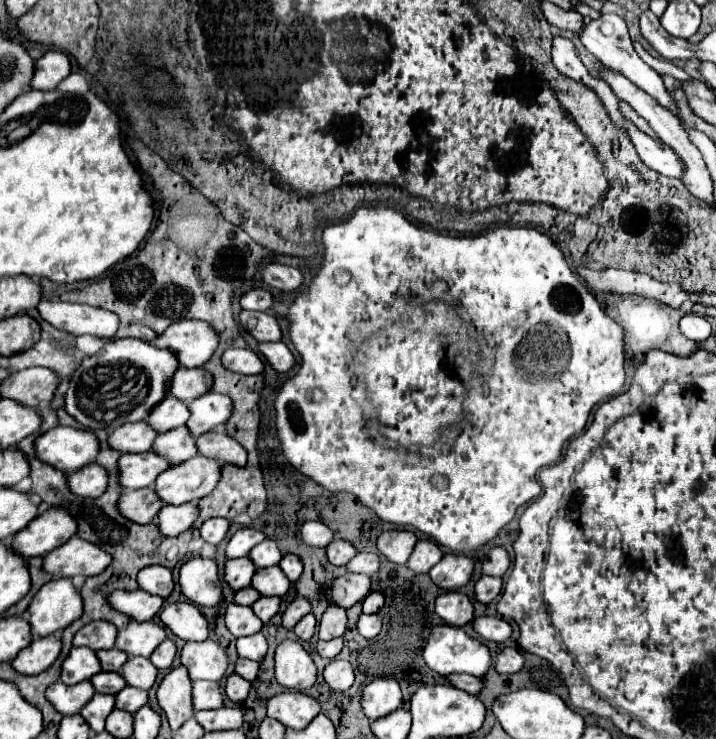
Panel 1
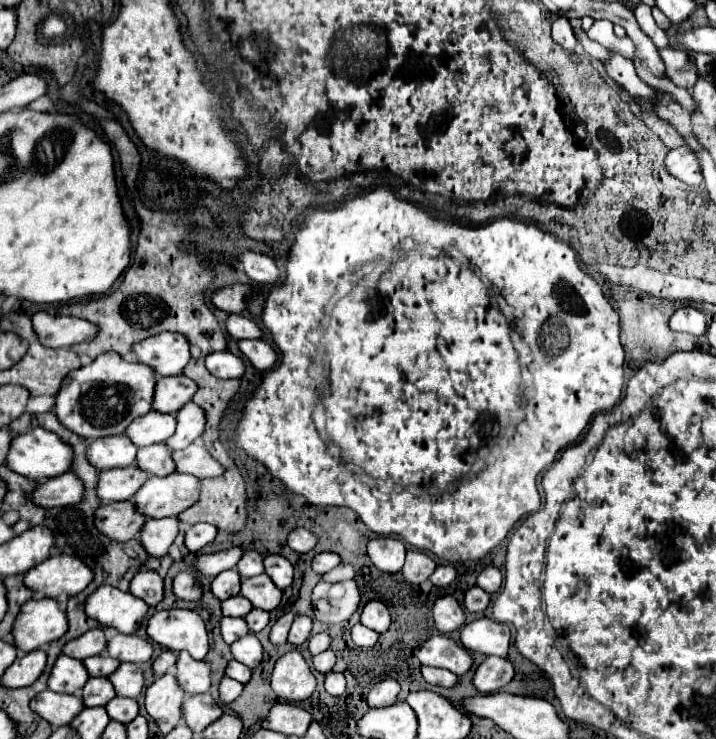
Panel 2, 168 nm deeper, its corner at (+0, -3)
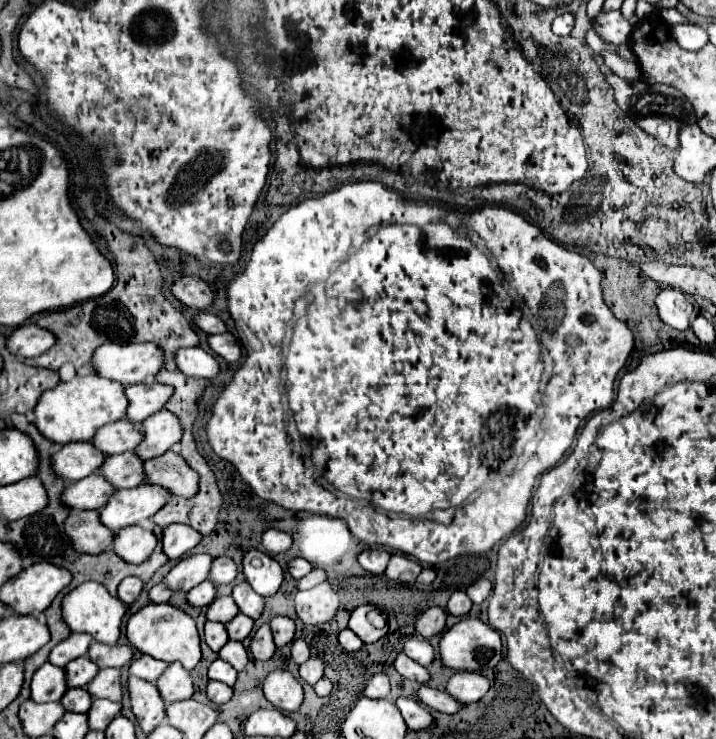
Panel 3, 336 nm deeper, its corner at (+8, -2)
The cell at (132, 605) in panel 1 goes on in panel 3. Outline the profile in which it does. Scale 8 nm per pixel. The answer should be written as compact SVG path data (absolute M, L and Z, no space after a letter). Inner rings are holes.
M86 581L86 583L78 585L76 589L72 589L62 599L62 619L66 621L70 631L72 633L76 633L76 631L88 633L88 635L94 637L94 641L106 643L106 645L112 645L112 643L118 641L124 613L126 613L124 603L118 597L112 597L104 589L104 585L100 585L96 581Z

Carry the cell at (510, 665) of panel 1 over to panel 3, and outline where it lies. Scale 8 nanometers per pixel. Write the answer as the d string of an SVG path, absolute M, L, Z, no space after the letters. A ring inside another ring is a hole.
M458 671L450 677L446 683L446 693L454 697L462 705L470 705L474 701L480 701L480 697L490 689L490 683L484 675Z

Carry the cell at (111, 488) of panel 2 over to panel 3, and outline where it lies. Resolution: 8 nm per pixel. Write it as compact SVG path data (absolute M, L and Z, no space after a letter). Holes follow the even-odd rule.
M94 473L92 477L86 477L84 481L74 481L72 485L66 483L64 493L60 497L60 503L68 507L70 511L74 509L102 509L104 501L114 493L112 485L100 477L100 473Z

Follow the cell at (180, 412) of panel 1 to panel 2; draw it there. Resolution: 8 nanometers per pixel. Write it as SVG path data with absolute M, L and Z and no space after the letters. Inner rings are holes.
M150 410L148 414L136 418L136 422L128 426L126 434L138 448L144 448L144 446L166 442L174 434L174 430L176 430L174 414Z

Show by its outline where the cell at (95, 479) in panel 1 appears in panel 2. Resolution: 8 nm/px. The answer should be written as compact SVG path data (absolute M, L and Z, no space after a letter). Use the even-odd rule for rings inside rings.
M66 472L62 476L48 478L44 484L40 482L36 490L30 494L30 498L42 508L70 506L84 498L84 484L76 474Z

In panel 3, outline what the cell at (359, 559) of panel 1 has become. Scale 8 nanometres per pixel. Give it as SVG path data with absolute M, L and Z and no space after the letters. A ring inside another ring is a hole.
M312 569L306 577L302 577L302 579L298 581L298 589L300 589L300 591L302 591L302 589L312 589L312 587L324 583L324 581L326 581L326 573L324 573L322 569Z

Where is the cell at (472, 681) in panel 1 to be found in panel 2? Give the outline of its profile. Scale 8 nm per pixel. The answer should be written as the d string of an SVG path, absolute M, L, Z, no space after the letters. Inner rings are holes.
M422 666L422 676L428 684L434 684L434 686L444 686L444 688L454 688L458 686L460 678L448 670L442 670L442 668L428 668L428 666Z

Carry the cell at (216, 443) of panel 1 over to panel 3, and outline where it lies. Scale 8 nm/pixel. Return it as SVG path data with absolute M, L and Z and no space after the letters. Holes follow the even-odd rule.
M166 451L152 461L144 461L144 481L146 485L160 485L176 497L192 499L198 493L198 473L176 453Z

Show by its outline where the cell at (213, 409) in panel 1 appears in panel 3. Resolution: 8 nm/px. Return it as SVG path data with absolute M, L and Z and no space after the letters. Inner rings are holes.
M166 409L142 421L138 425L138 431L144 435L144 439L136 445L134 453L142 461L148 461L152 457L158 457L160 453L166 453L182 437L180 423L176 421L176 417L172 417L172 413L166 413Z

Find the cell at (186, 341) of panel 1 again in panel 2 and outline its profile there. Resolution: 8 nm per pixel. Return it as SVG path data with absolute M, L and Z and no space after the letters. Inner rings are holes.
M160 332L134 346L138 362L152 366L162 376L182 374L190 362L190 342L180 332Z

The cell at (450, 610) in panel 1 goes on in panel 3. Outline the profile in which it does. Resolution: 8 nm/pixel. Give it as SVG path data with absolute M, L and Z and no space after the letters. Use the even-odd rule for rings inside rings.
M430 607L426 609L420 619L416 621L416 633L424 639L434 637L436 633L440 633L446 625L446 611L440 607Z

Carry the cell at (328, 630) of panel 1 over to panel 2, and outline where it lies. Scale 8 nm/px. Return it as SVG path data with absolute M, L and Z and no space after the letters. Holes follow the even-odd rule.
M320 632L320 634L316 634L316 636L312 636L310 638L310 654L312 656L316 656L316 654L320 654L320 652L324 652L324 650L328 650L330 648L330 644L332 644L332 638L330 638L330 634L328 632Z

